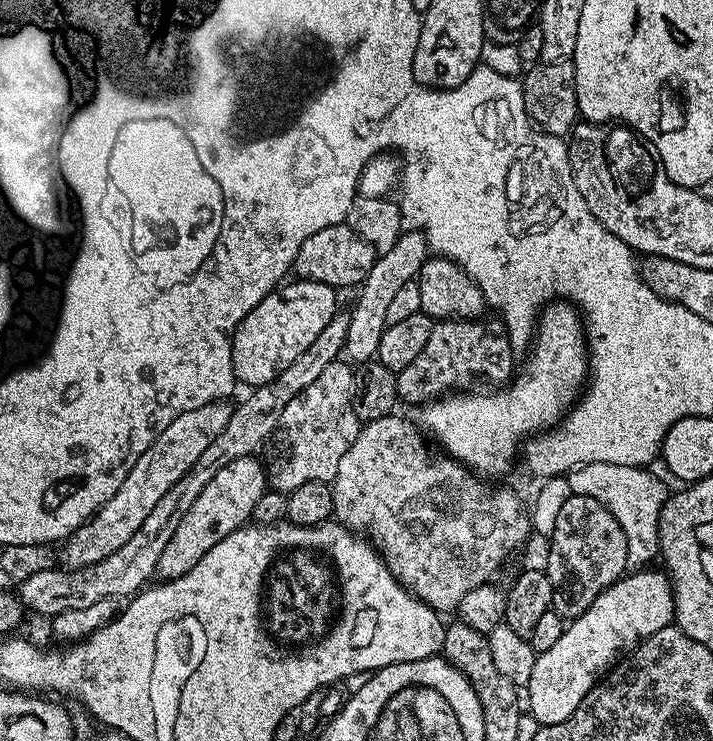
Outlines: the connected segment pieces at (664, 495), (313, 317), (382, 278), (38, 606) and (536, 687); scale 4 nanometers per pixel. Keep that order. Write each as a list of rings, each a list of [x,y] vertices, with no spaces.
[[[590,462],[573,468],[566,476],[573,494],[589,496],[602,502],[612,511],[614,518],[618,518],[618,522],[622,526],[622,534],[626,534],[628,562],[632,566],[649,565],[646,563],[660,556],[660,515],[670,499],[670,492],[664,489],[663,482],[654,473],[648,471],[652,470],[644,466],[635,468],[634,466],[618,466],[606,462]]]
[[[296,278],[293,281],[293,284],[285,283],[273,290],[266,298],[262,298],[262,302],[258,302],[258,306],[254,306],[254,310],[250,310],[250,314],[246,314],[246,318],[242,318],[242,322],[236,328],[232,336],[232,369],[241,385],[268,384],[274,378],[278,378],[278,374],[282,374],[282,370],[286,370],[286,366],[290,366],[290,362],[298,358],[298,354],[310,350],[310,342],[314,342],[318,334],[322,334],[326,322],[330,322],[330,318],[338,311],[337,289],[313,280]]]
[[[403,231],[398,242],[390,250],[377,257],[374,266],[371,267],[370,274],[359,287],[358,293],[360,292],[360,294],[356,306],[351,309],[351,322],[343,351],[351,363],[368,363],[375,357],[381,336],[387,327],[385,316],[387,308],[390,307],[391,299],[395,297],[399,287],[417,277],[421,266],[429,257],[430,245],[427,235],[423,231],[408,231]]]
[[[157,502],[154,510],[146,514],[146,522],[138,527],[138,534],[134,534],[124,543],[117,543],[116,549],[105,560],[103,557],[91,566],[72,570],[76,572],[55,572],[55,567],[49,566],[26,578],[18,586],[20,603],[32,614],[44,614],[49,610],[61,614],[67,608],[88,608],[99,600],[110,599],[111,596],[131,598],[157,575],[158,558],[162,558],[162,550],[166,550],[166,542],[173,527],[174,512],[172,516],[164,502]]]
[[[632,570],[620,577],[608,588],[603,588],[592,600],[592,605],[575,617],[565,627],[562,638],[550,646],[550,650],[539,653],[534,662],[534,674],[530,674],[526,685],[526,708],[532,711],[537,725],[566,722],[574,710],[586,698],[588,691],[640,641],[658,634],[658,630],[669,627],[676,615],[676,598],[672,595],[672,581],[667,571],[646,572],[650,570]]]

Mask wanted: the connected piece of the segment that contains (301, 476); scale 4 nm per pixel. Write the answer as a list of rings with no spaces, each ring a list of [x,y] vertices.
[[[339,359],[330,362],[306,390],[291,398],[266,444],[266,476],[275,491],[287,494],[302,482],[335,480],[342,456],[354,446],[362,427],[354,410],[355,385],[353,365]]]

